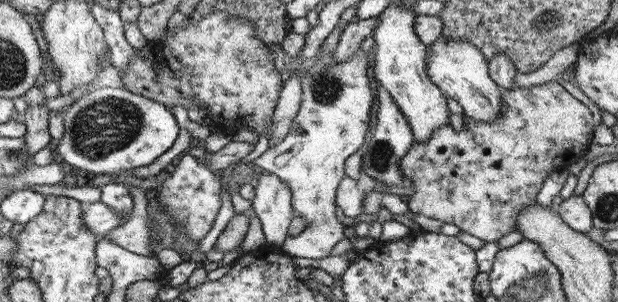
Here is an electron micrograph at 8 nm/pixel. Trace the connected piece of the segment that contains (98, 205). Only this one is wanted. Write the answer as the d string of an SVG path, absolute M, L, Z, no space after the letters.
M83 201L83 225L93 233L100 237L105 236L113 228L117 228L127 219L123 219L119 213L115 213L107 204L97 201Z

